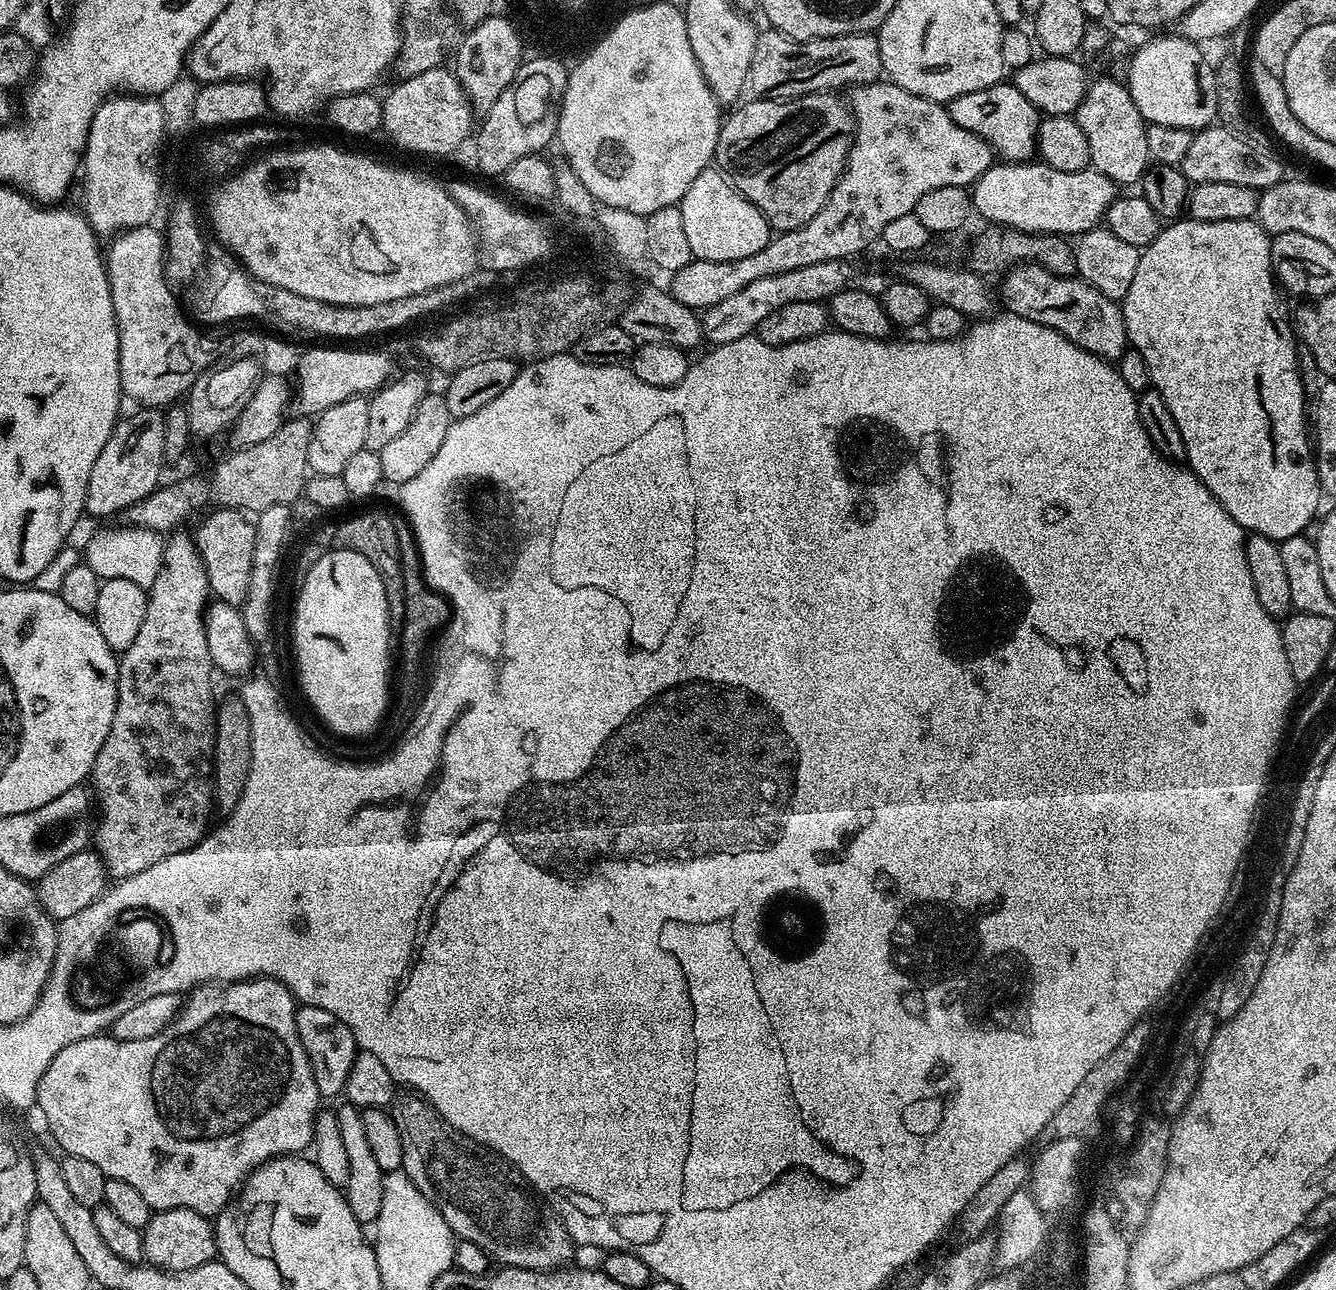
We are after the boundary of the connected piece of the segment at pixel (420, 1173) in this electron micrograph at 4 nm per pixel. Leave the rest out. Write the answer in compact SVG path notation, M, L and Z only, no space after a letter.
M404 1095L394 1104L398 1135L402 1137L403 1175L408 1175L413 1186L424 1195L421 1197L436 1208L442 1218L446 1218L453 1236L474 1242L474 1246L486 1253L489 1261L496 1263L497 1260L497 1265L505 1268L554 1272L571 1265L574 1245L563 1219L552 1211L543 1196L529 1187L528 1179L503 1156L484 1144L474 1142L474 1138L454 1130L454 1126L438 1115L423 1096Z

